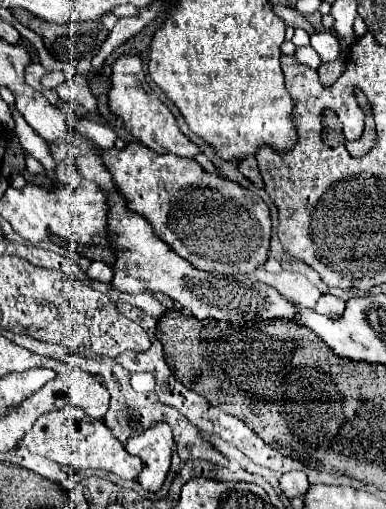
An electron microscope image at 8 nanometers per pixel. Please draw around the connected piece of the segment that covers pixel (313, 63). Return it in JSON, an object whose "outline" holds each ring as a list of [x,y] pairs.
{"outline":[[[307,45],[307,47],[299,47],[297,49],[297,59],[301,59],[301,63],[303,65],[307,65],[307,67],[311,67],[311,69],[317,69],[319,65],[321,65],[321,61],[319,61],[319,55]]]}

